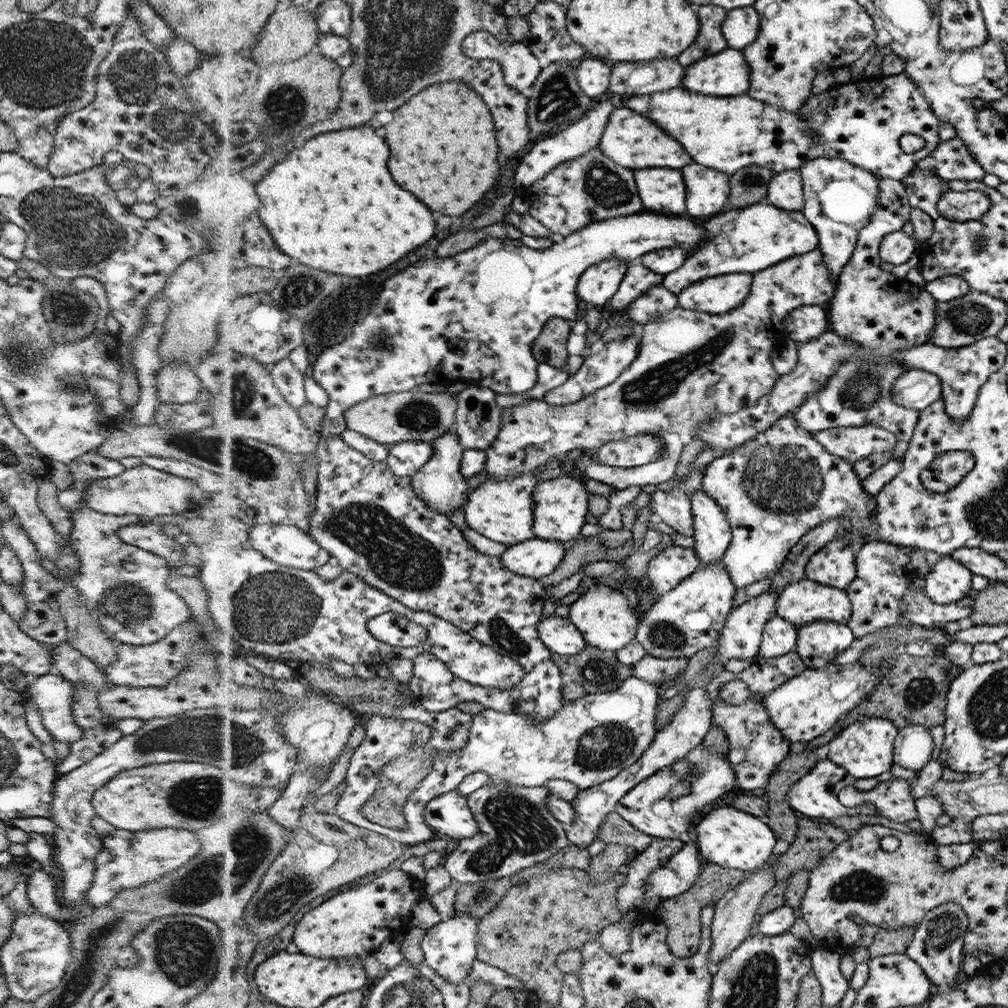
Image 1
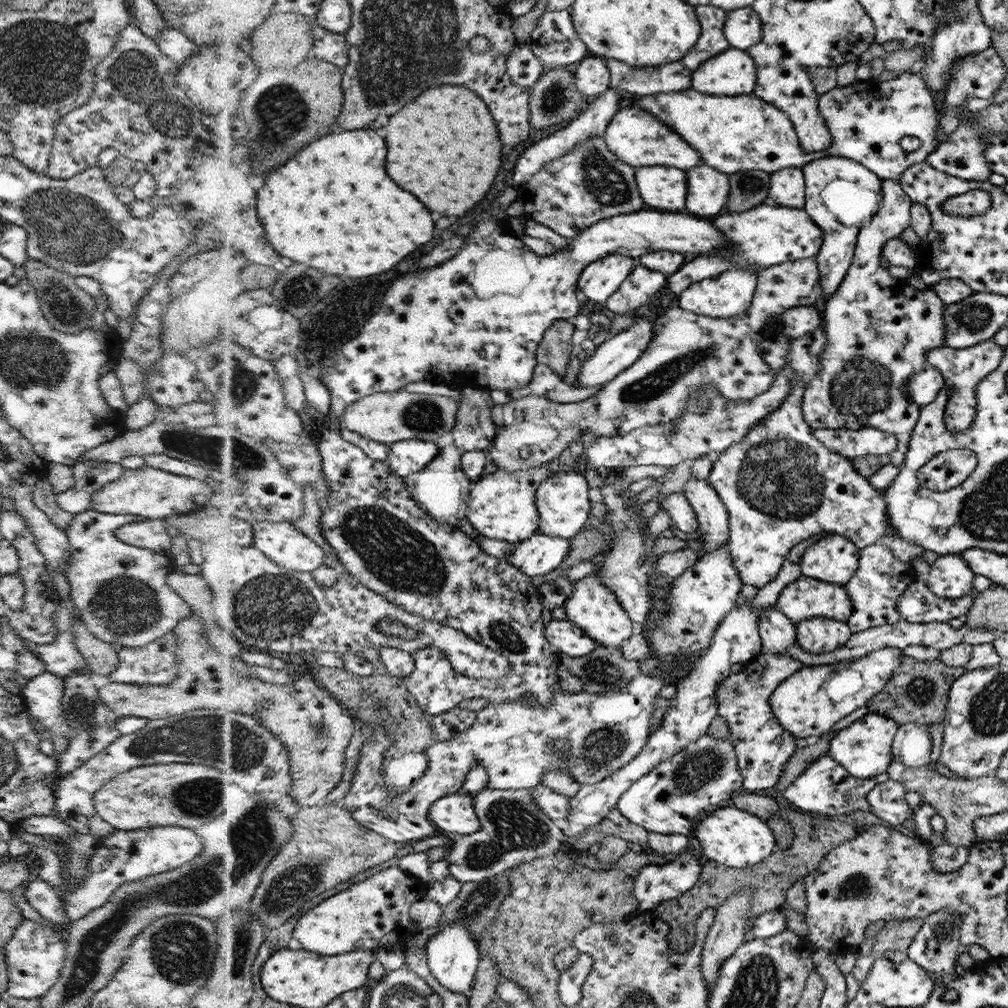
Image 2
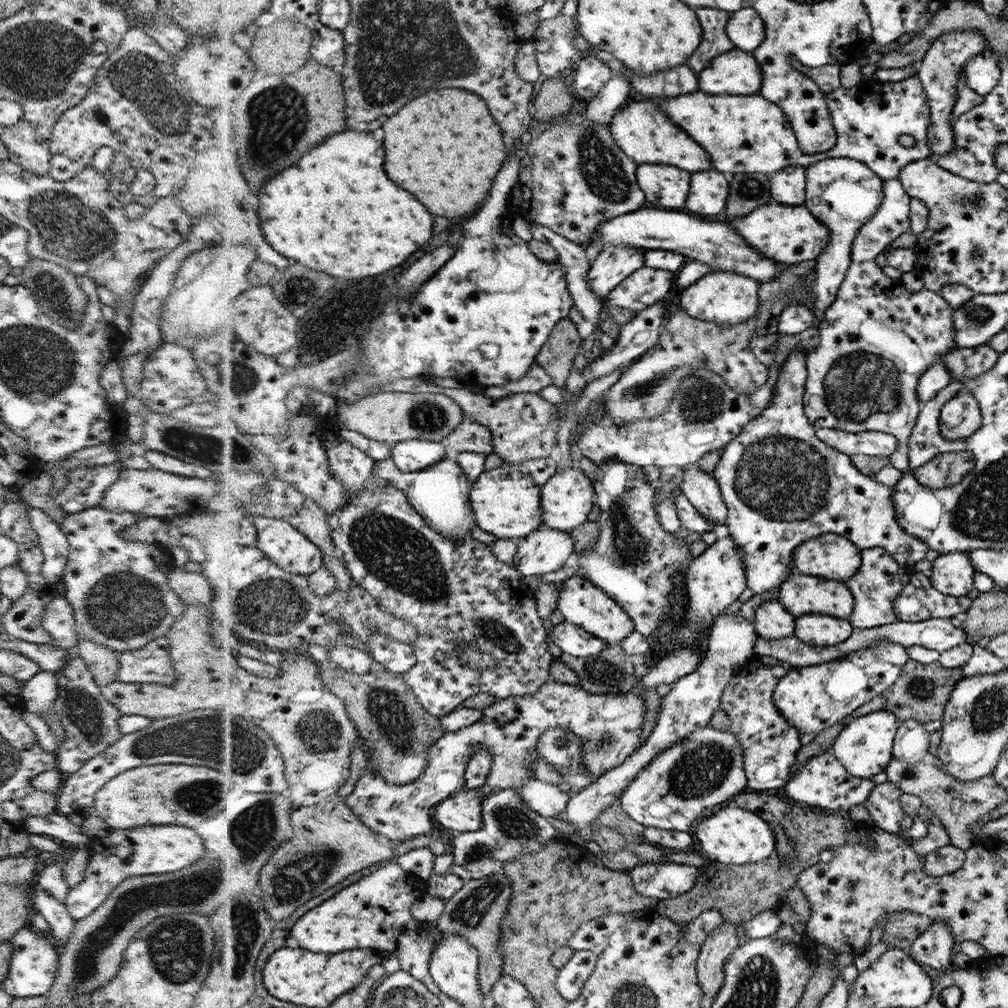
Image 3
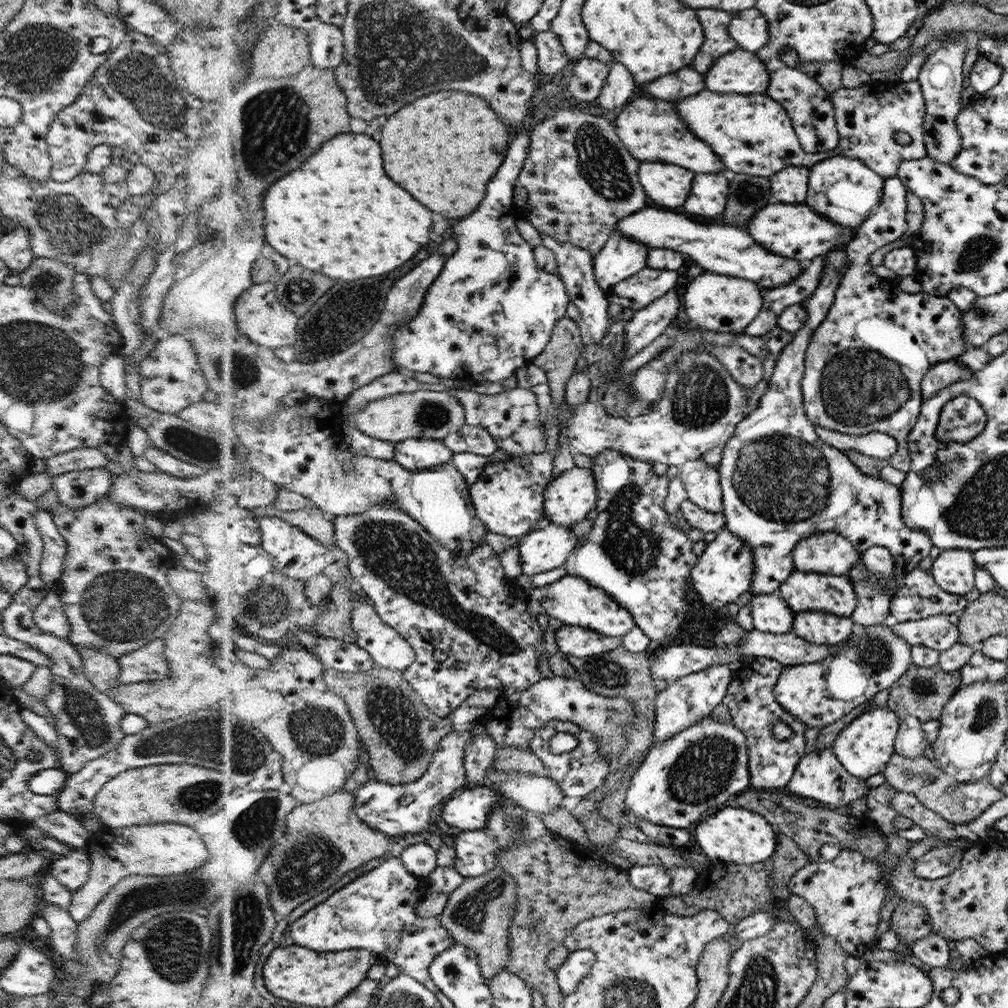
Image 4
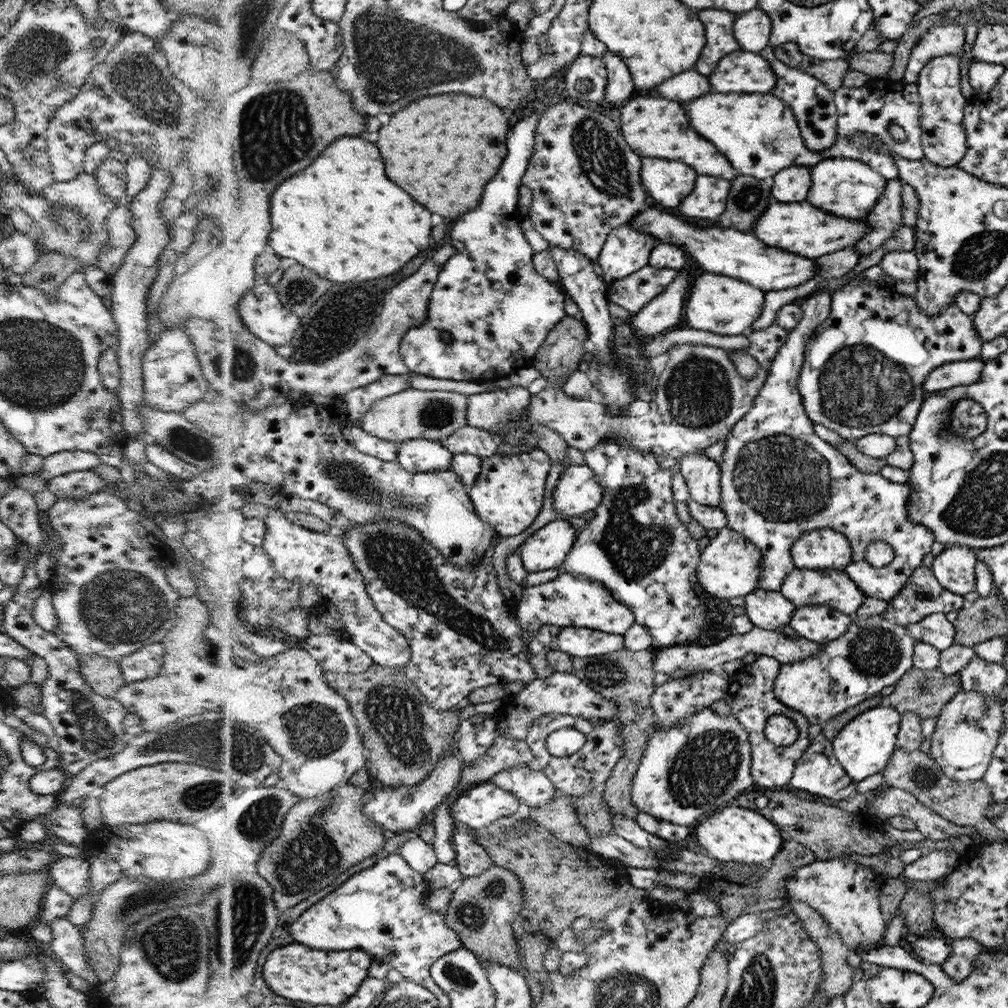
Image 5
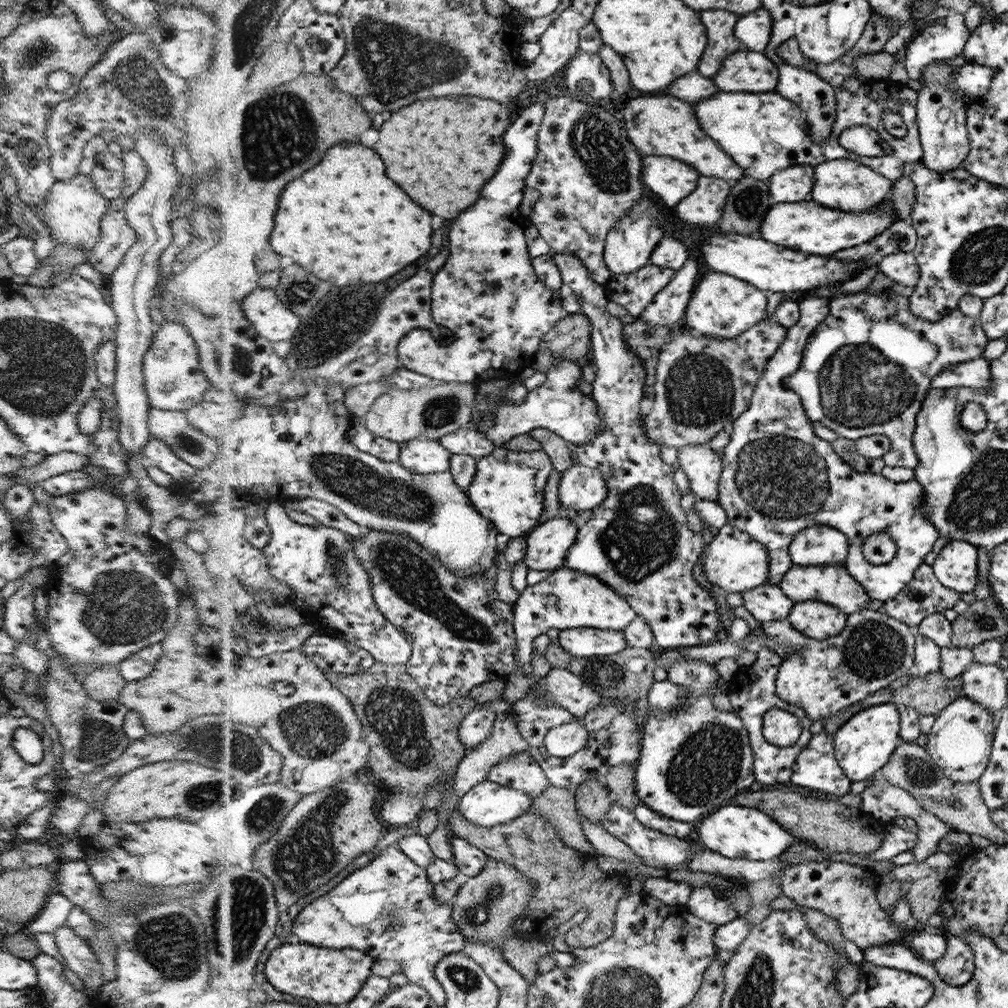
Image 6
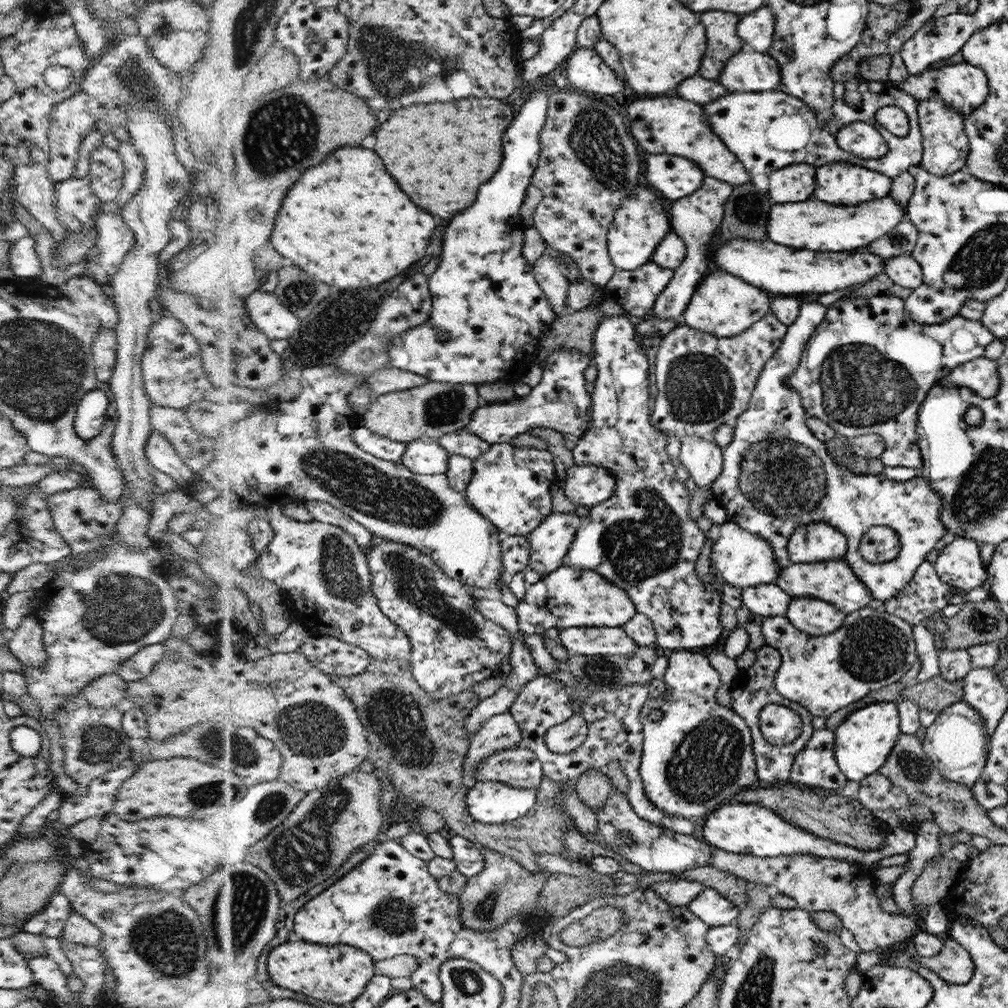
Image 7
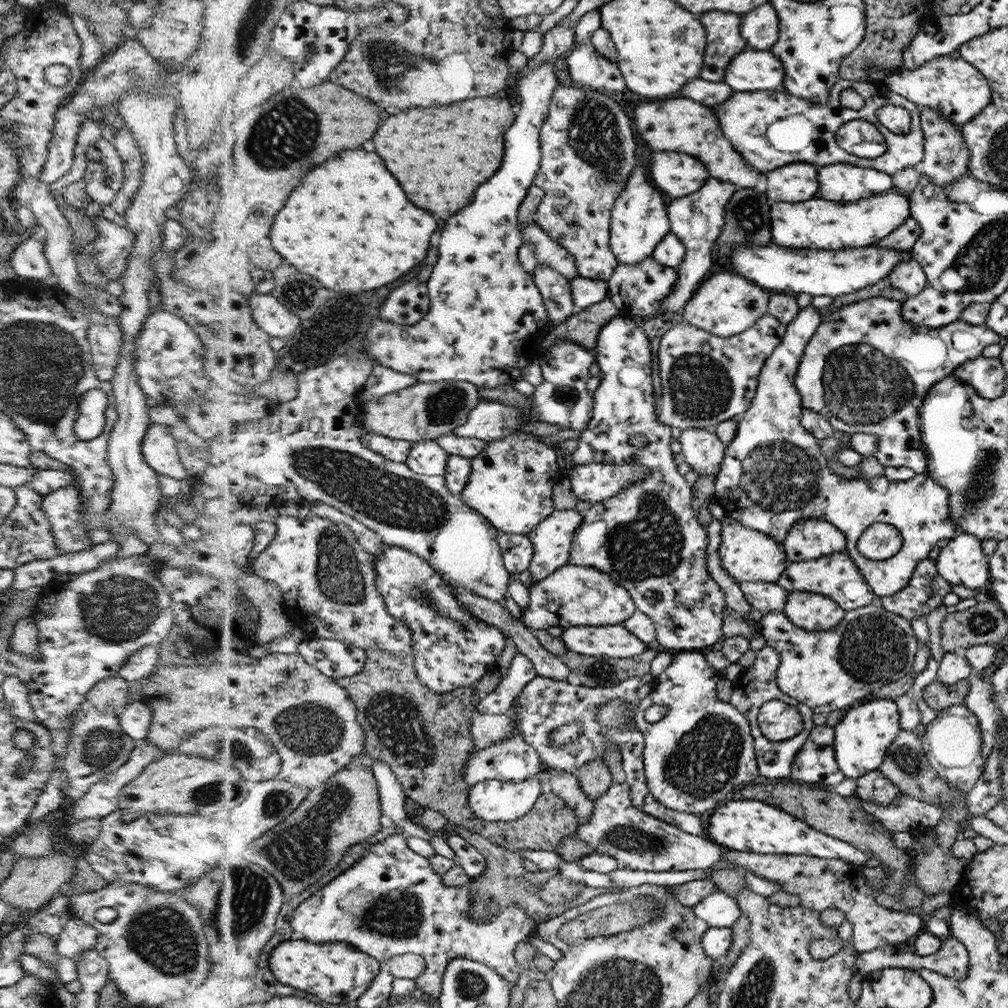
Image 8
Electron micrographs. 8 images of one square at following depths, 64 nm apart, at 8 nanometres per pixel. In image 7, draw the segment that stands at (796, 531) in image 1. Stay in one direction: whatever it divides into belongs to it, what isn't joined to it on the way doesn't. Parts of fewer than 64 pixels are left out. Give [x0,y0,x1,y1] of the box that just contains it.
[712,162,946,601]

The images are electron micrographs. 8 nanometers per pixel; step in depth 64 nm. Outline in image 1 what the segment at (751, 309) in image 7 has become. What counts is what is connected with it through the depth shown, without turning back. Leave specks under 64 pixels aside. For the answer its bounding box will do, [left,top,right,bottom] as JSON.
[677,273,753,315]

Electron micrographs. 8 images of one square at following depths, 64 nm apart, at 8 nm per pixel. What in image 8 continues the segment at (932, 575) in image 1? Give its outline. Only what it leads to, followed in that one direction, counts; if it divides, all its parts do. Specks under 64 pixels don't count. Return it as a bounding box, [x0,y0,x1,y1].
[935,532,992,589]

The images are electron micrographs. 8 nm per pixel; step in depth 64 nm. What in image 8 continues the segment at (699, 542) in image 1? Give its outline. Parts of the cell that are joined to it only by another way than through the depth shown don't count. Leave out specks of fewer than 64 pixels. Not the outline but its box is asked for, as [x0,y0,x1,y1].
[678,428,726,477]

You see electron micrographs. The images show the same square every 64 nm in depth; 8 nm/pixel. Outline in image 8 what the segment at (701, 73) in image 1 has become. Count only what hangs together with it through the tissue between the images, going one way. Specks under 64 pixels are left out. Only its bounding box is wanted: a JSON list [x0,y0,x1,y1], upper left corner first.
[726,48,785,92]

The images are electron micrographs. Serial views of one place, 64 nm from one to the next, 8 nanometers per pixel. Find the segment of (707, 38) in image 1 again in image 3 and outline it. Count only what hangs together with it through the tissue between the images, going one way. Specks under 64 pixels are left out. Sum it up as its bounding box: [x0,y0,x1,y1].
[688,8,735,72]

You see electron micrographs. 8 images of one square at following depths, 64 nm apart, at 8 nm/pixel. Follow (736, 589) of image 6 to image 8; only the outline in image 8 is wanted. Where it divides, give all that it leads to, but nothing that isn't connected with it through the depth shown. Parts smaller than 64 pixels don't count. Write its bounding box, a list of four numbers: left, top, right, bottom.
[718,517,789,582]

